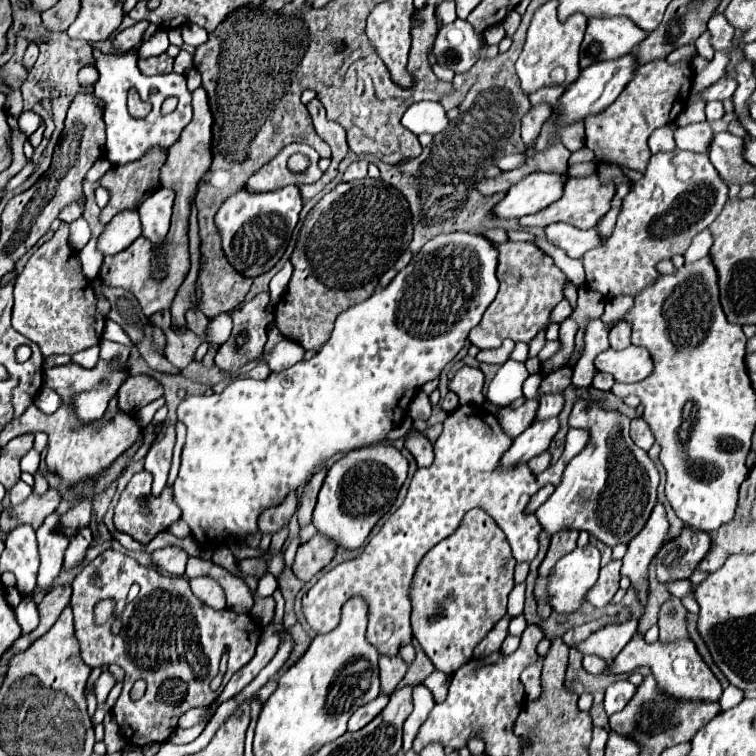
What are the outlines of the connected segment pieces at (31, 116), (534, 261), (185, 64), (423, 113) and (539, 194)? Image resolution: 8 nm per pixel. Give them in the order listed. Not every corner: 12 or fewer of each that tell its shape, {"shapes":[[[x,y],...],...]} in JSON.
{"shapes":[[[22,111],[18,127],[32,135],[40,127],[42,117],[34,111]],[[500,243],[500,291],[468,339],[530,343],[564,297],[534,243]],[[180,51],[174,59],[176,73],[188,73],[194,59],[188,51]],[[440,103],[408,107],[402,125],[416,135],[438,135],[450,119]],[[536,171],[510,187],[496,219],[520,219],[560,199],[564,177]]]}

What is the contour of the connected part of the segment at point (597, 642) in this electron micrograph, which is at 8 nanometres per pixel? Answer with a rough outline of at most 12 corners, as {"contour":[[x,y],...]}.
{"contour":[[638,619],[606,625],[582,641],[584,655],[612,661],[634,637]]}

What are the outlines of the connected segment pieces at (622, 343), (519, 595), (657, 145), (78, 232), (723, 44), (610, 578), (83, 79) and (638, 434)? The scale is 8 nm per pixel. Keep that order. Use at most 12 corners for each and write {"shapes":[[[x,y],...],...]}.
{"shapes":[[[620,321],[610,331],[610,345],[626,349],[632,345],[632,325]],[[520,583],[512,589],[508,601],[510,617],[524,609],[526,585]],[[675,123],[653,131],[648,140],[652,154],[676,148]],[[80,217],[69,225],[69,245],[79,251],[91,237],[87,221]],[[714,13],[708,21],[714,49],[728,49],[734,29],[724,13]],[[620,561],[600,569],[586,601],[604,607],[618,591]],[[84,65],[78,71],[82,87],[94,85],[100,79],[94,65]],[[643,418],[631,420],[630,436],[648,451],[655,442]]]}

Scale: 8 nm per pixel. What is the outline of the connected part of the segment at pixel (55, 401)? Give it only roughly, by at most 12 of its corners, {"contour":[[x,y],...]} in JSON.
{"contour":[[41,387],[34,404],[44,413],[60,407],[56,391]]}

